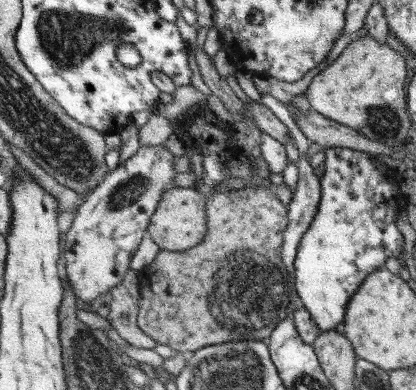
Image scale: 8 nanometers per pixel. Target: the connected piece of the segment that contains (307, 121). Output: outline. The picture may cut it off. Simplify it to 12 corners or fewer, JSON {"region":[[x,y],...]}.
{"region":[[286,106],[305,137],[323,149],[344,147],[392,157],[390,145],[314,109]]}

